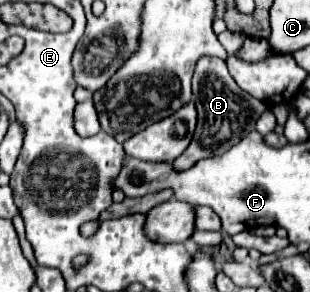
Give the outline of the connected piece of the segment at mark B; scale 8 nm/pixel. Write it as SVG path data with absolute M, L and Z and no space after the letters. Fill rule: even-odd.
M202 58L196 64L196 72L192 78L192 92L194 92L194 102L198 108L198 126L196 126L190 146L184 150L184 154L180 154L174 160L174 168L178 170L190 168L192 164L196 164L198 160L206 156L214 156L214 154L222 154L230 150L238 140L242 140L242 136L254 130L256 120L260 118L262 112L272 110L268 108L266 102L256 100L238 88L238 84L228 74L226 62L222 58Z

